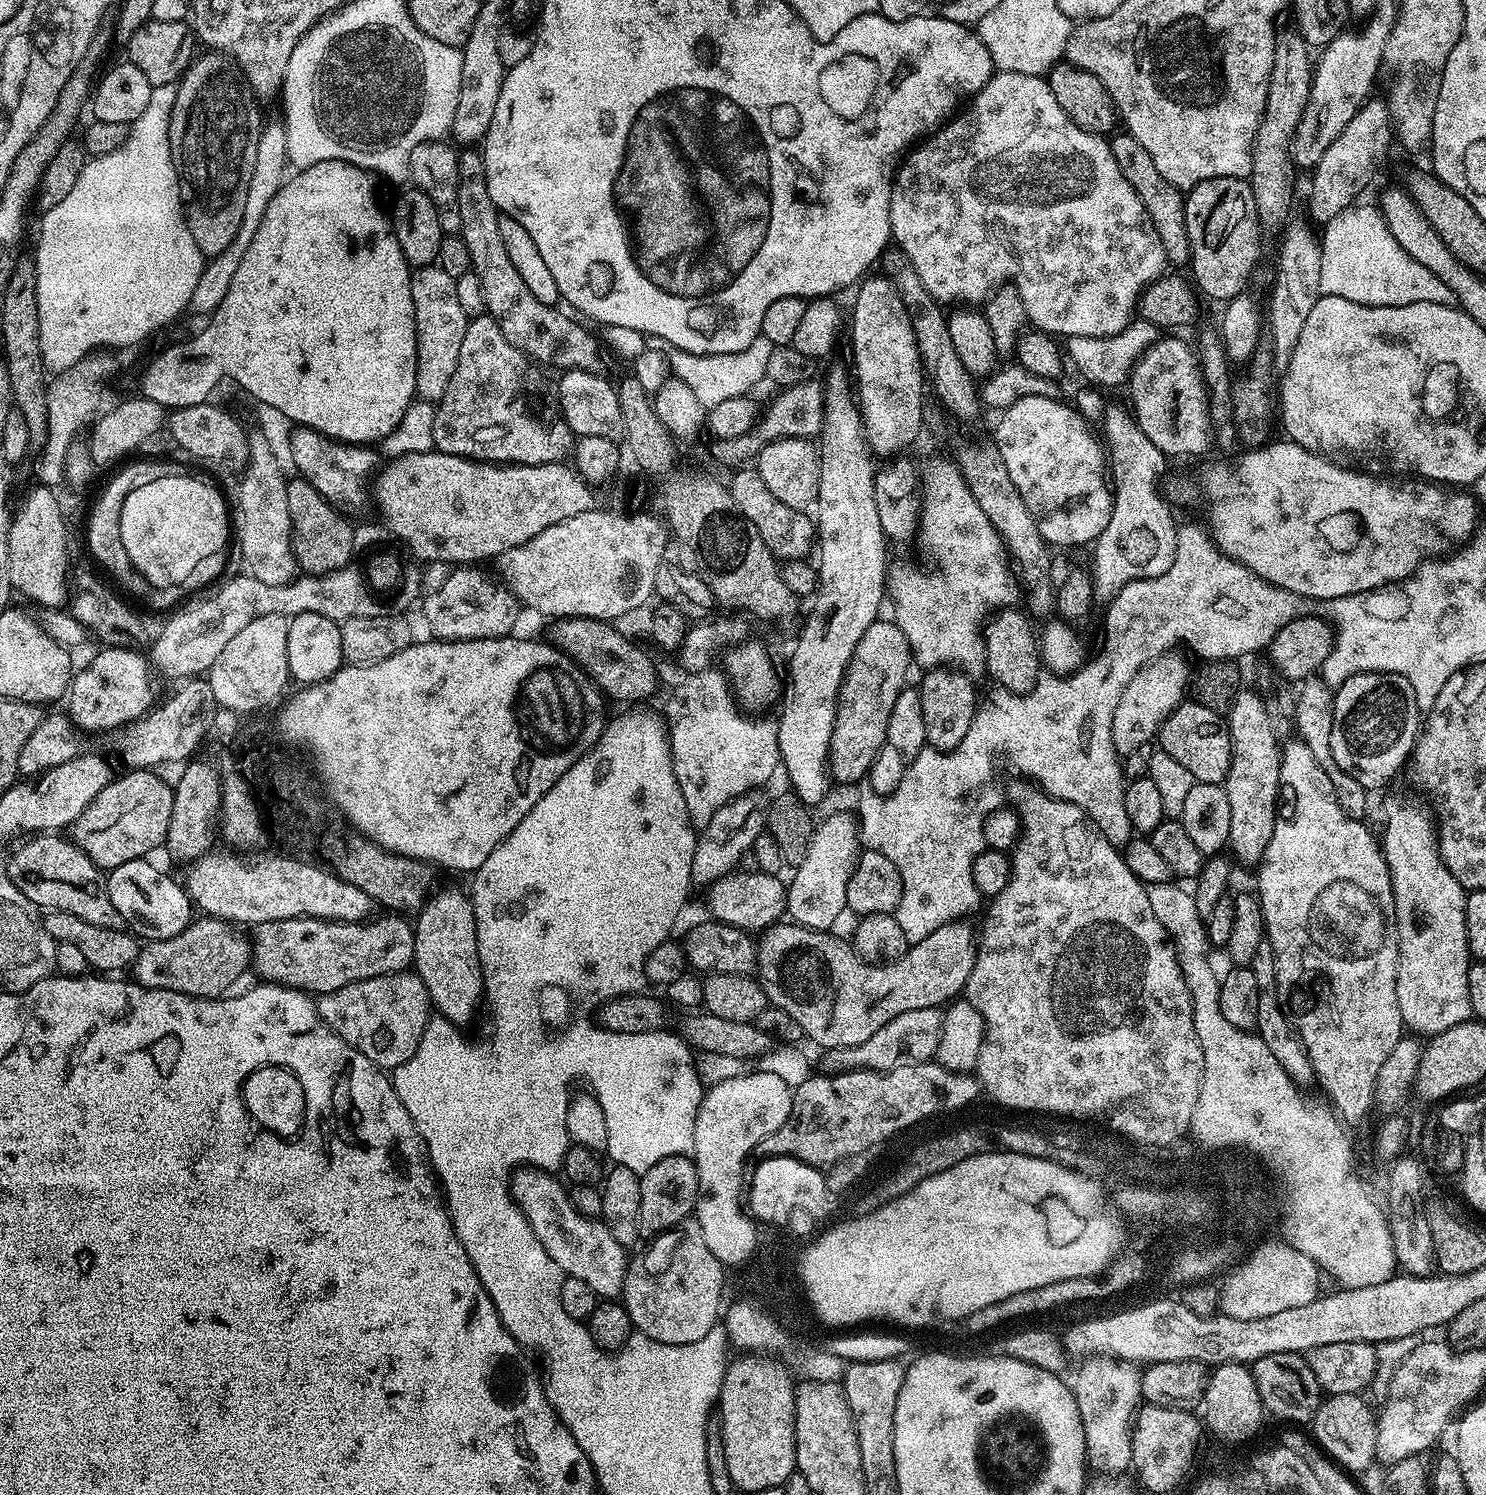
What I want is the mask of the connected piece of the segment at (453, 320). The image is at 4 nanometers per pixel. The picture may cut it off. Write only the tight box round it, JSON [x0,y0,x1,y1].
[410,264,469,402]

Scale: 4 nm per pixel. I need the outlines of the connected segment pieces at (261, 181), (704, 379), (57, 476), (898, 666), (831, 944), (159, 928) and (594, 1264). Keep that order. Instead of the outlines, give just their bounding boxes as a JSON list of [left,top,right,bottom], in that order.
[[190,122,288,318],[666,335,775,409],[39,350,122,488],[827,618,914,784],[756,920,976,1050],[107,859,194,941],[510,1166,630,1297]]

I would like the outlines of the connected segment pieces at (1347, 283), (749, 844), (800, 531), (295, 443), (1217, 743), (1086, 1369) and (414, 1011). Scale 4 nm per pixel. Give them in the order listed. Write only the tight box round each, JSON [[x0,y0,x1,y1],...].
[[1320,203,1453,306],[692,790,766,886],[730,466,817,562],[288,426,378,509],[1158,702,1232,784],[1071,1358,1142,1474],[315,970,430,1070]]

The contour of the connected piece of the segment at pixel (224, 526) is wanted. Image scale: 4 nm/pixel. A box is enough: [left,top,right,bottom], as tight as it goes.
[122,475,230,588]

